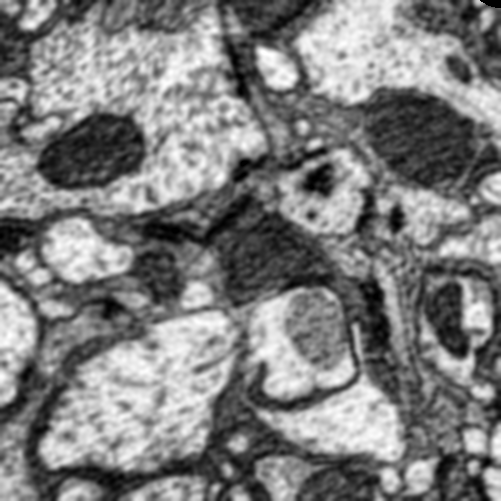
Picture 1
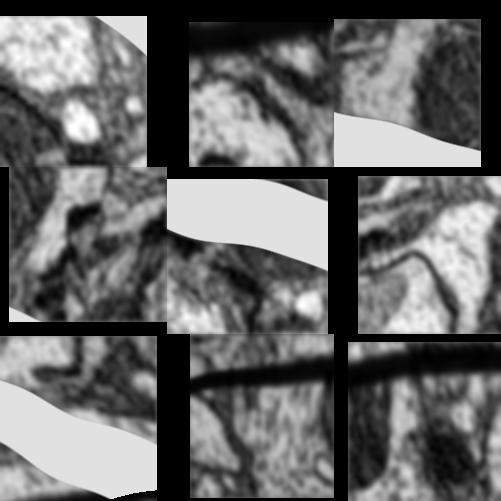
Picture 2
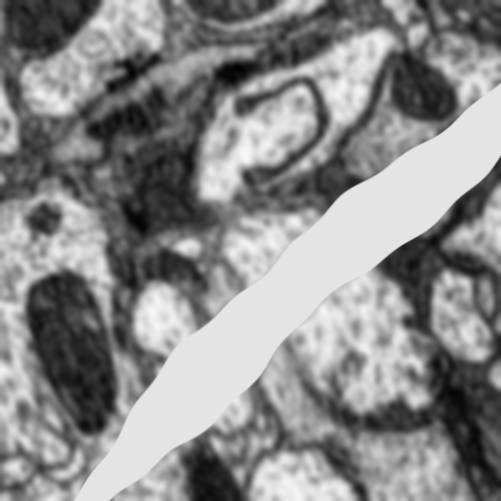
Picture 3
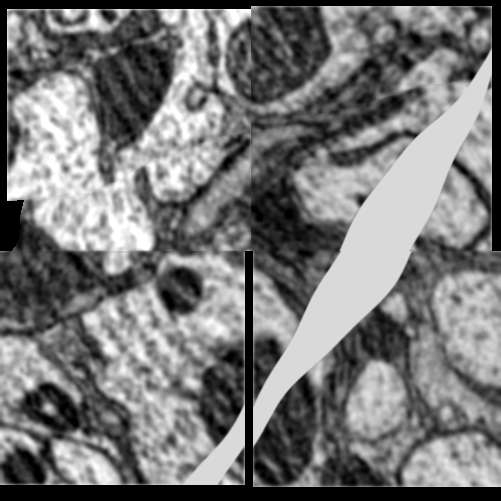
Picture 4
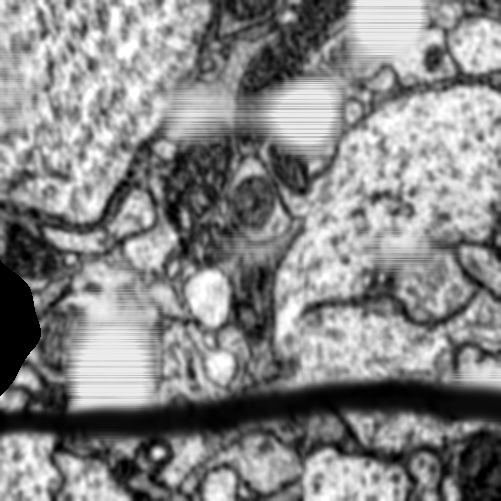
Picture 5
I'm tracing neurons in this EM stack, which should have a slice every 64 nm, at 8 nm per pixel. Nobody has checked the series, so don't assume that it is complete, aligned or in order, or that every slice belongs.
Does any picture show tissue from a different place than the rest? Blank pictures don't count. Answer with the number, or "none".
5

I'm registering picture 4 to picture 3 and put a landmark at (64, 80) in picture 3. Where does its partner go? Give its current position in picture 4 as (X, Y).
(181, 159)

